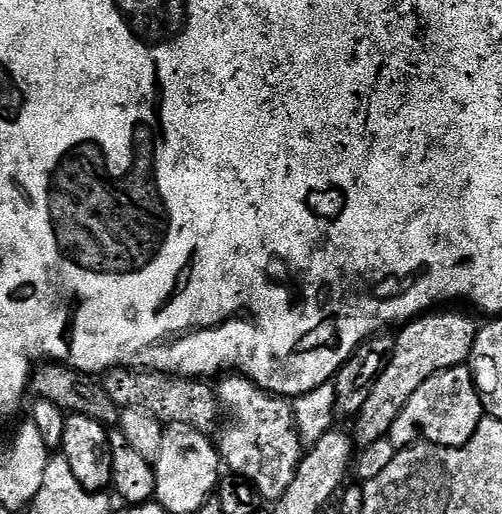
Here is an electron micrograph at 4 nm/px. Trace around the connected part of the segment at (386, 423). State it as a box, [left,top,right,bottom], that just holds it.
[355,308,478,448]

